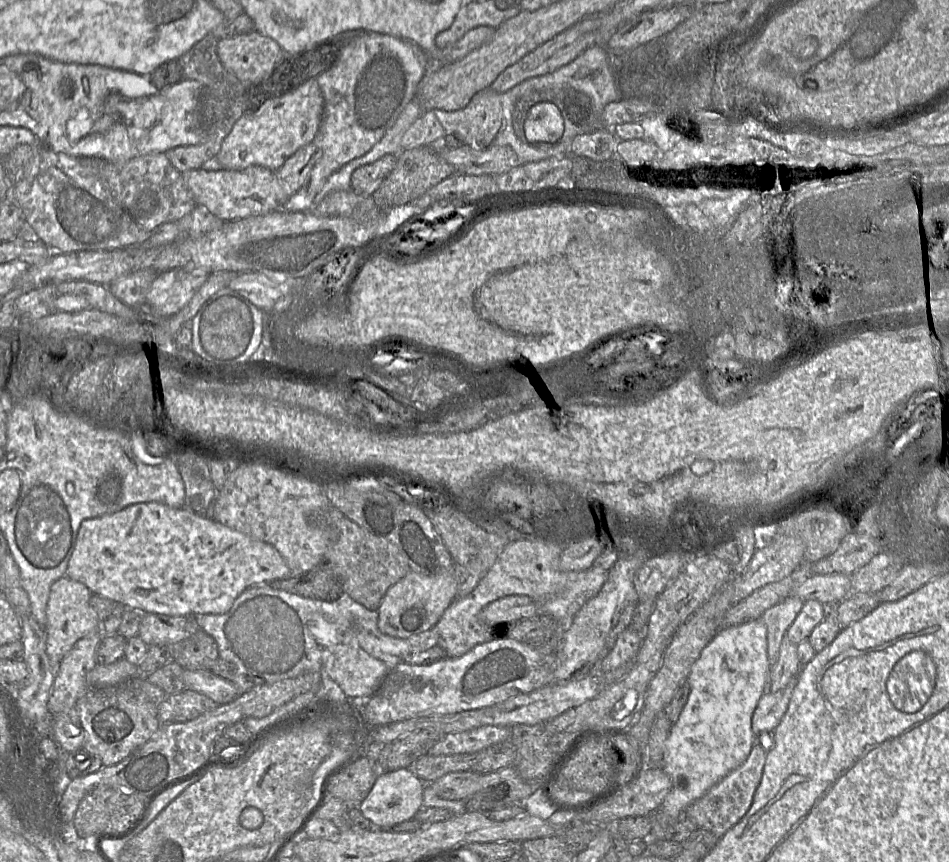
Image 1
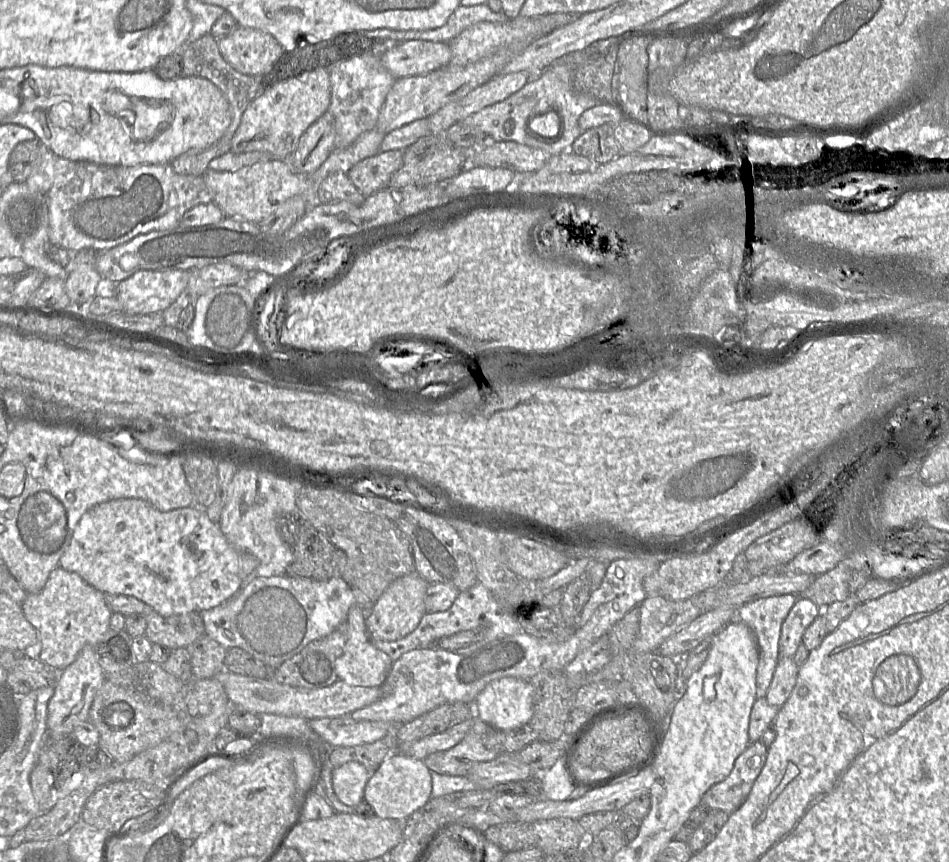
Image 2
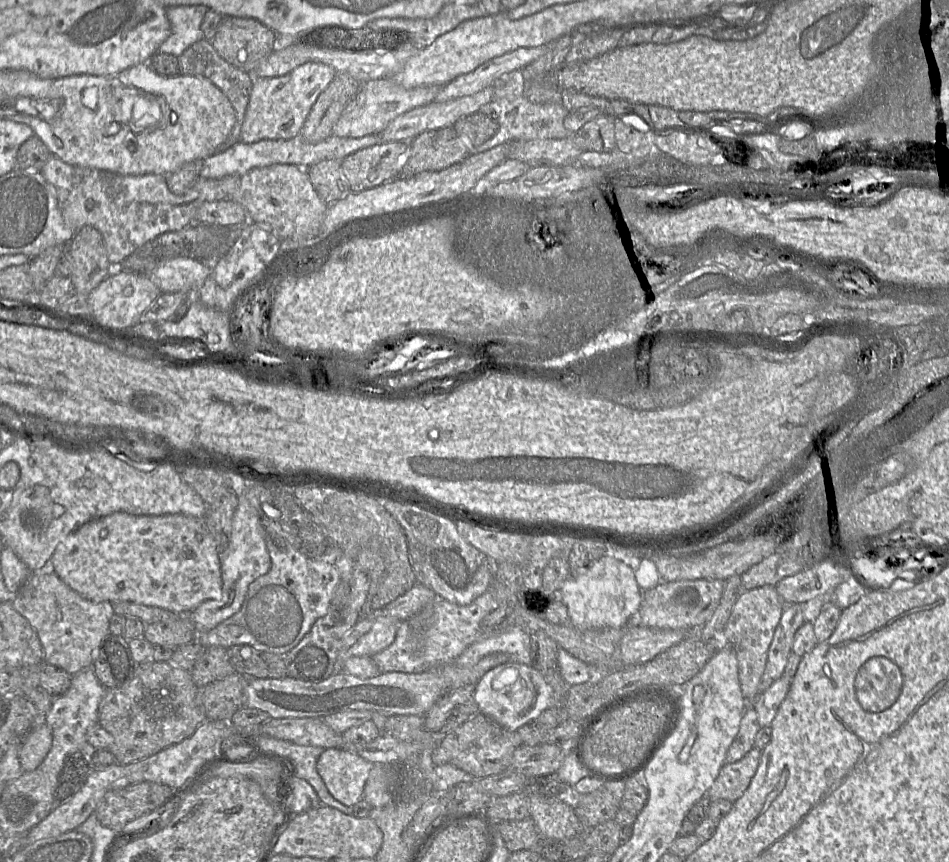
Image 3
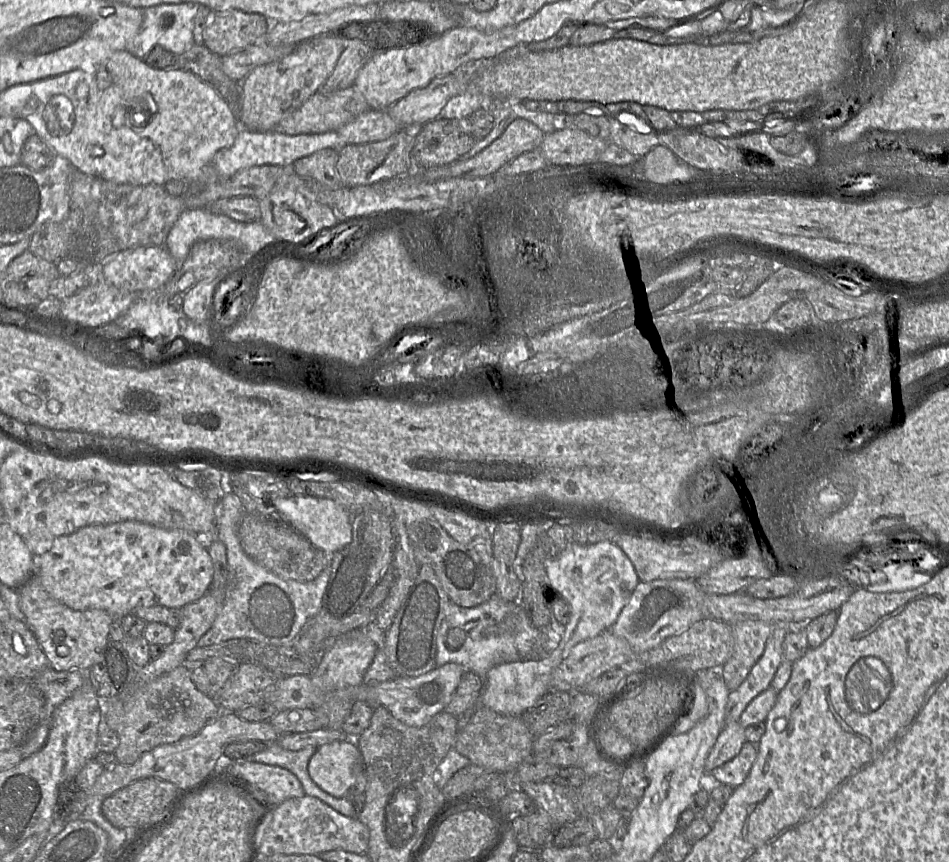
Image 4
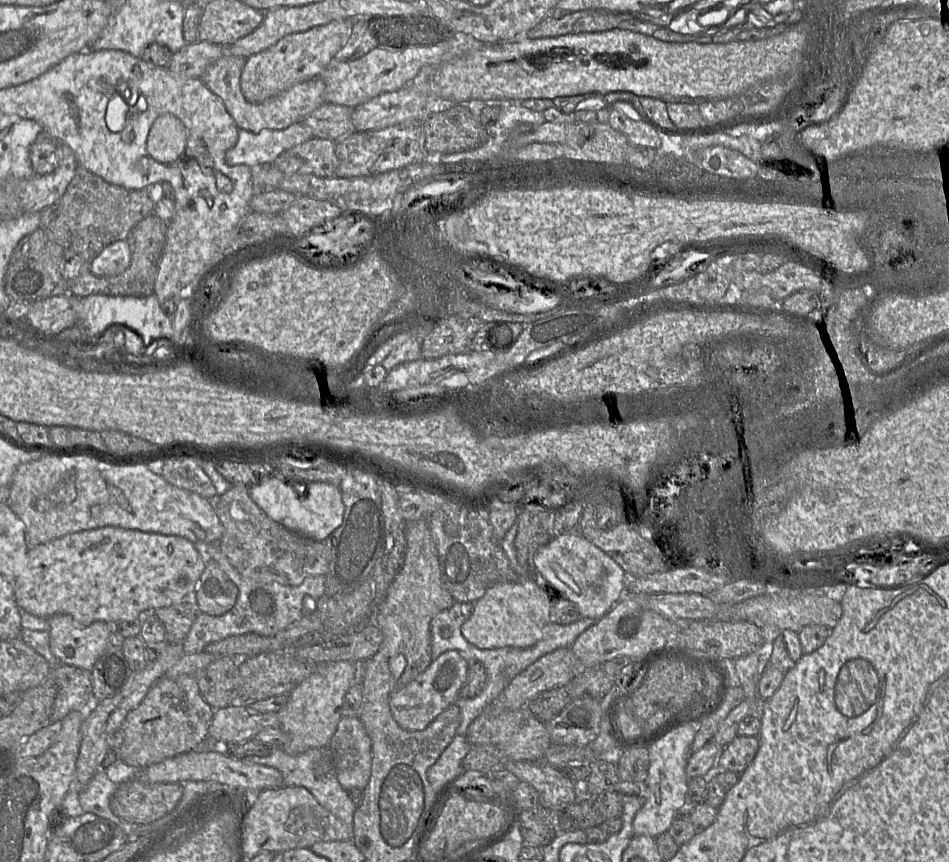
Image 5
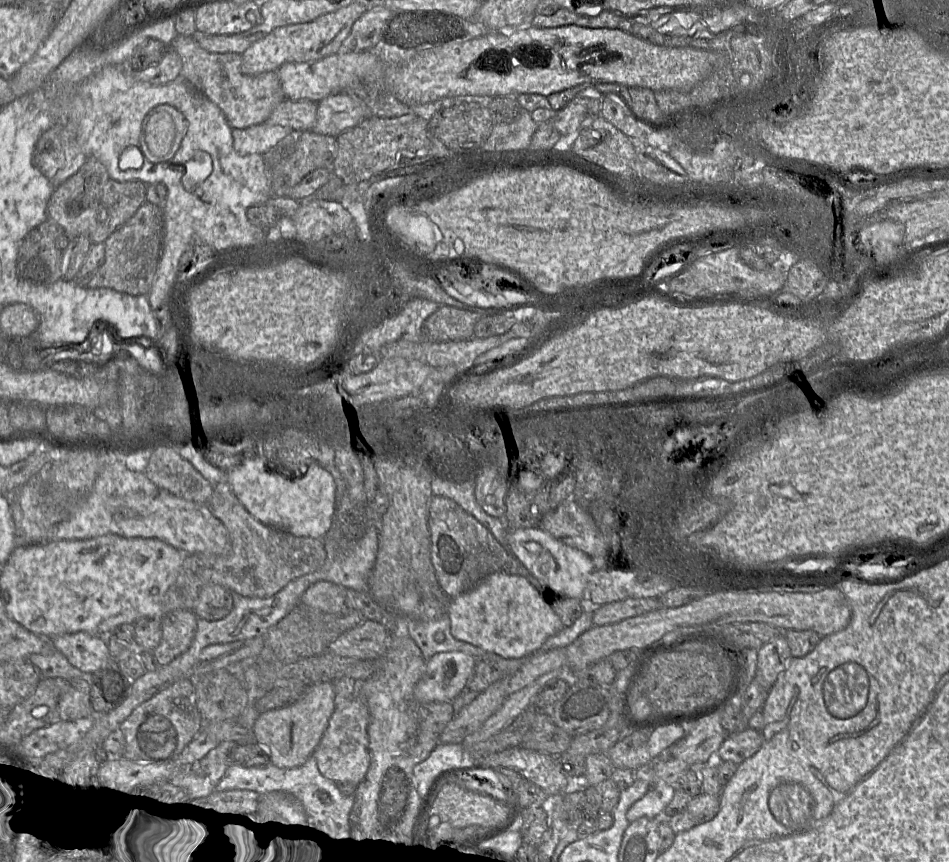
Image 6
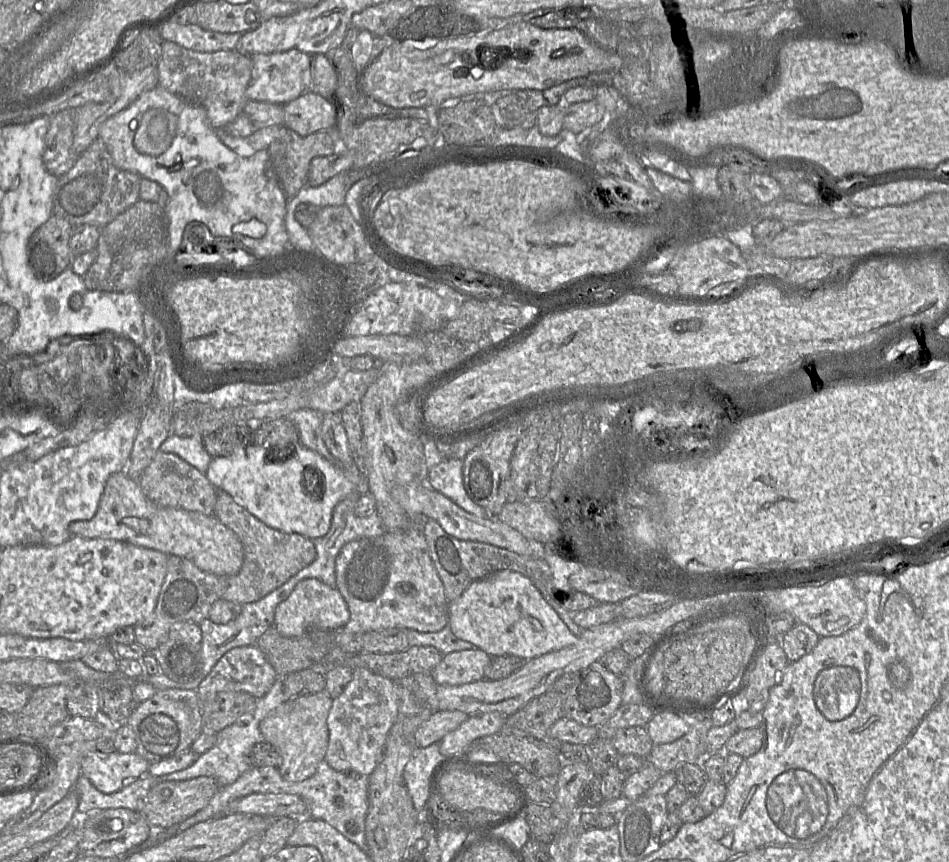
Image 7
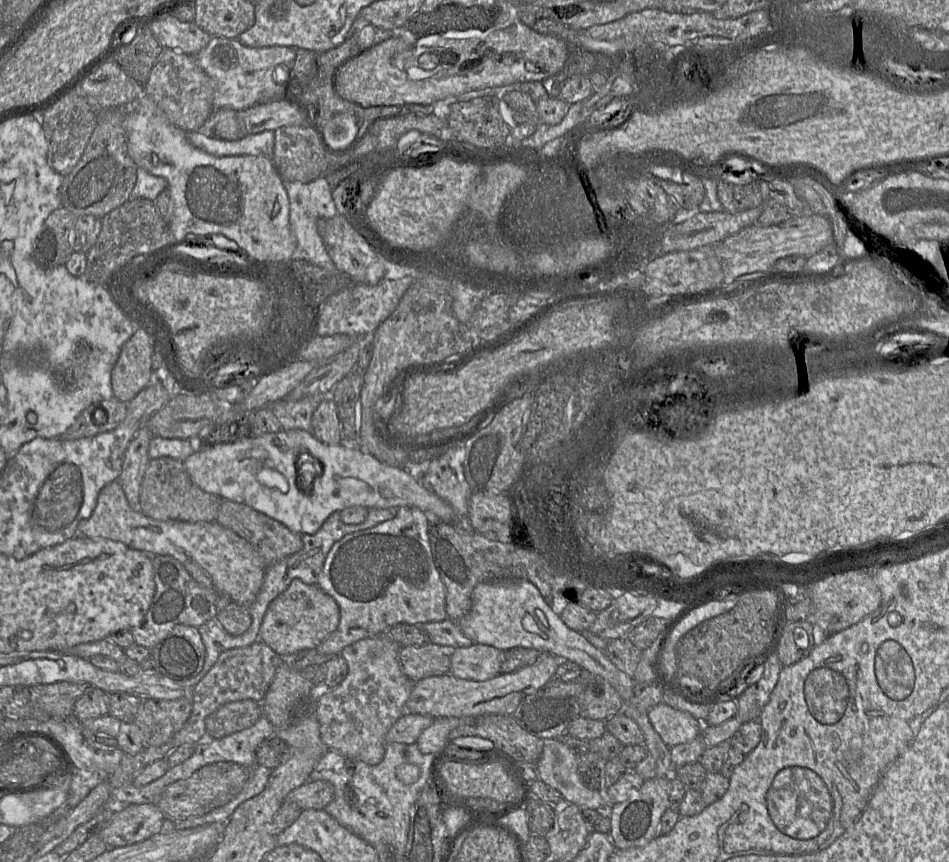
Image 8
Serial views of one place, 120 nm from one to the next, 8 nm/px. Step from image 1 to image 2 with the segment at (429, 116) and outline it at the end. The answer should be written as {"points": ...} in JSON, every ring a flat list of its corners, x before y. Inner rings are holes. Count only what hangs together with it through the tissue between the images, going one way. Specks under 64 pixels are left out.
{"points":[[428,118,415,120,386,134,379,152,390,150,404,151,420,138,432,134]]}

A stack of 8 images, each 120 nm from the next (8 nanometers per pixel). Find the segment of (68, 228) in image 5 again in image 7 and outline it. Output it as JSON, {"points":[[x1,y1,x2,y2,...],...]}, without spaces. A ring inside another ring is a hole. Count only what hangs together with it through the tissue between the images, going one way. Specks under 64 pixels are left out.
{"points":[[100,138,79,155,65,175,58,178,53,196,53,214,61,215,73,227,89,224,102,228,140,200,142,178,137,173,118,169]]}

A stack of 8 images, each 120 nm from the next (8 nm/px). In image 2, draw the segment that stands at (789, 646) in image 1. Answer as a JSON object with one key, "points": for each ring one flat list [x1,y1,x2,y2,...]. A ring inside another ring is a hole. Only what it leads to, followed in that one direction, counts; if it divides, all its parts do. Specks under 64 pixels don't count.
{"points":[[802,642,793,657,780,657,765,696,770,705,780,709,788,700,796,684,798,670,806,662,809,653]]}

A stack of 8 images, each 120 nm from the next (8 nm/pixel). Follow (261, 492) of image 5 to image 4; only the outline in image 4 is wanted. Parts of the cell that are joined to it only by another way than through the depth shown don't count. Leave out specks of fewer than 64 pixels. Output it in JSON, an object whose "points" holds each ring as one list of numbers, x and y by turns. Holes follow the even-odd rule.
{"points":[[293,495,276,498,274,507,282,520,286,519,293,523,312,545,329,555,349,544,352,539,350,513,331,499]]}

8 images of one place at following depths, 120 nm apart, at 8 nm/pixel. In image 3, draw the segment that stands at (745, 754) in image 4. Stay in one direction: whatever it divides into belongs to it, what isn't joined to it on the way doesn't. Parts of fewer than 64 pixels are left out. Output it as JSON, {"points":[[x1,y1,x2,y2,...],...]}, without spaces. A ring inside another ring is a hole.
{"points":[[753,747,745,756,733,763,725,763,706,796,731,802,740,798,757,772,762,750]]}

